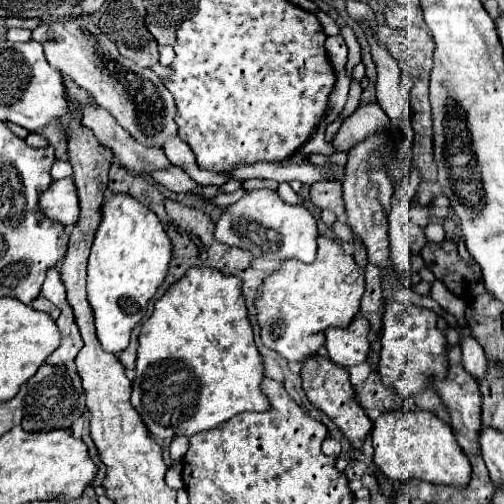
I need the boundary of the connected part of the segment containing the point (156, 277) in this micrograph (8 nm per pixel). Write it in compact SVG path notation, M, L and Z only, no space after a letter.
M112 196L110 200L104 202L102 222L96 232L92 252L90 252L90 262L88 262L88 300L94 310L98 340L106 352L120 354L128 348L132 328L146 316L148 302L164 282L170 260L172 260L172 242L166 236L154 212L138 204L138 200L134 200L132 196Z

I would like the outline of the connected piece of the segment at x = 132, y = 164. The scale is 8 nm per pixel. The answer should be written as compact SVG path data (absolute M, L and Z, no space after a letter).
M96 102L82 104L80 122L82 126L90 128L94 136L100 140L100 144L108 146L114 152L114 156L118 158L118 164L122 164L128 170L148 174L150 168L166 168L166 164L170 164L162 148L138 144L114 120L114 116L110 116L110 112L106 112L106 108L98 106Z

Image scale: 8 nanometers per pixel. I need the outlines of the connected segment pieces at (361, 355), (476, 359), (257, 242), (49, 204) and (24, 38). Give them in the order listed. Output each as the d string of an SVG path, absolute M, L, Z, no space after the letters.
M356 316L346 328L326 328L324 348L328 356L350 368L354 364L362 364L370 352L370 322L364 316Z
M470 336L464 338L464 344L462 344L462 364L464 368L476 376L478 380L484 376L486 372L486 356L482 352L482 346L476 344Z
M252 190L246 192L236 204L226 206L216 220L214 238L222 244L236 246L242 250L252 252L254 256L284 260L284 258L296 258L306 264L314 262L316 258L316 220L314 216L300 204L292 206L286 204L276 190Z
M72 178L54 180L50 188L42 194L40 208L52 220L62 222L64 226L74 226L78 220L78 212L80 212L74 180Z
M12 28L12 30L8 30L8 40L10 42L28 42L28 40L32 40L32 30Z

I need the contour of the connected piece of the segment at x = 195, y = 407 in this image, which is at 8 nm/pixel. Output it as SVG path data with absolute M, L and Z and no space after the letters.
M190 268L188 274L178 280L178 284L170 286L168 292L156 302L154 314L144 322L130 402L152 436L160 440L172 440L174 436L190 438L198 432L216 428L236 414L248 410L270 410L270 402L260 388L264 378L264 362L254 342L240 284L242 282L236 276L224 276L212 268Z

